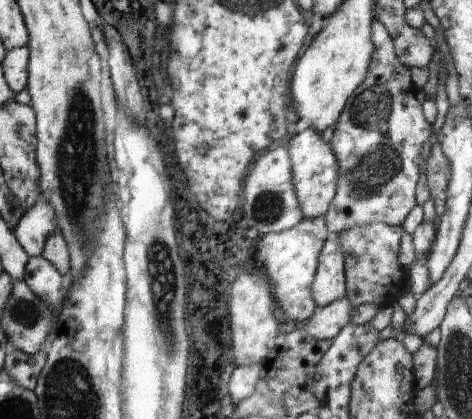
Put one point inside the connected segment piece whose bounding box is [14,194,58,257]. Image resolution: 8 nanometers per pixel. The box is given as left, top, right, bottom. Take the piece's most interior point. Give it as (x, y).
(32, 231)

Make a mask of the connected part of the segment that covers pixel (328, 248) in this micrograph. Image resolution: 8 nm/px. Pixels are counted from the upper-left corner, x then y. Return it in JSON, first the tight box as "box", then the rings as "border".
{"box":[312,236,347,306],"border":[[[340,236],[334,240],[326,241],[319,255],[319,264],[315,280],[312,284],[312,298],[314,298],[316,306],[329,306],[332,302],[336,302],[336,300],[340,300],[340,298],[344,298],[344,296],[347,295],[345,278],[346,266],[344,263],[344,254],[340,252],[340,240],[338,240],[338,238],[340,238]]]}

